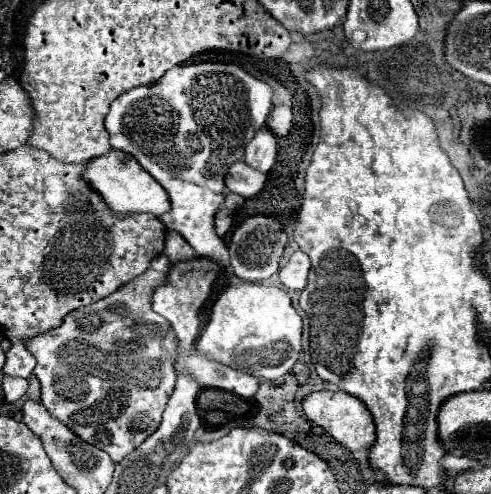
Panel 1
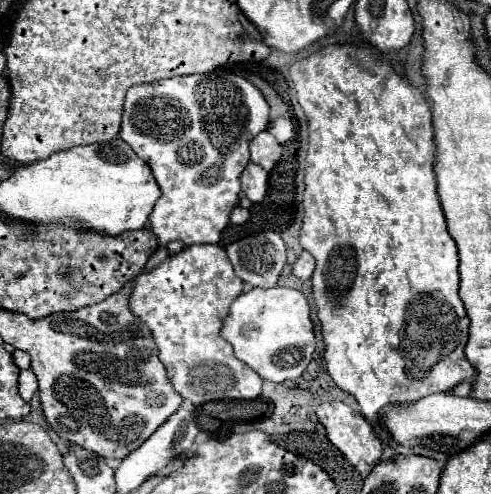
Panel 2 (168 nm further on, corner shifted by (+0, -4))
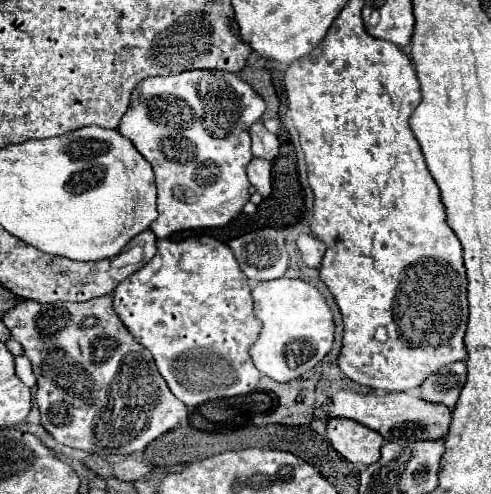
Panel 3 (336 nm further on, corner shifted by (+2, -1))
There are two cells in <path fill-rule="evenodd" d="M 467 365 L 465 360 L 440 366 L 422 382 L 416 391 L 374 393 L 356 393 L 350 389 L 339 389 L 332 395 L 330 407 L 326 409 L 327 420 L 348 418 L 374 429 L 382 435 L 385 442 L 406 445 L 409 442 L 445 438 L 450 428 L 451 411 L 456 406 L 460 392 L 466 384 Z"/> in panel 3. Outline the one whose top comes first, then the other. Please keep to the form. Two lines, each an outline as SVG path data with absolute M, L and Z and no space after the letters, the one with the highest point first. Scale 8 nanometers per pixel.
M465 360L451 362L440 366L416 388L420 400L446 405L453 411L459 399L460 392L466 384L467 365Z
M339 389L332 395L330 407L326 409L327 420L348 418L374 429L382 435L385 442L406 445L409 442L445 438L450 428L451 411L446 405L420 400L416 391L386 392L382 395L374 393L356 393L350 389Z

